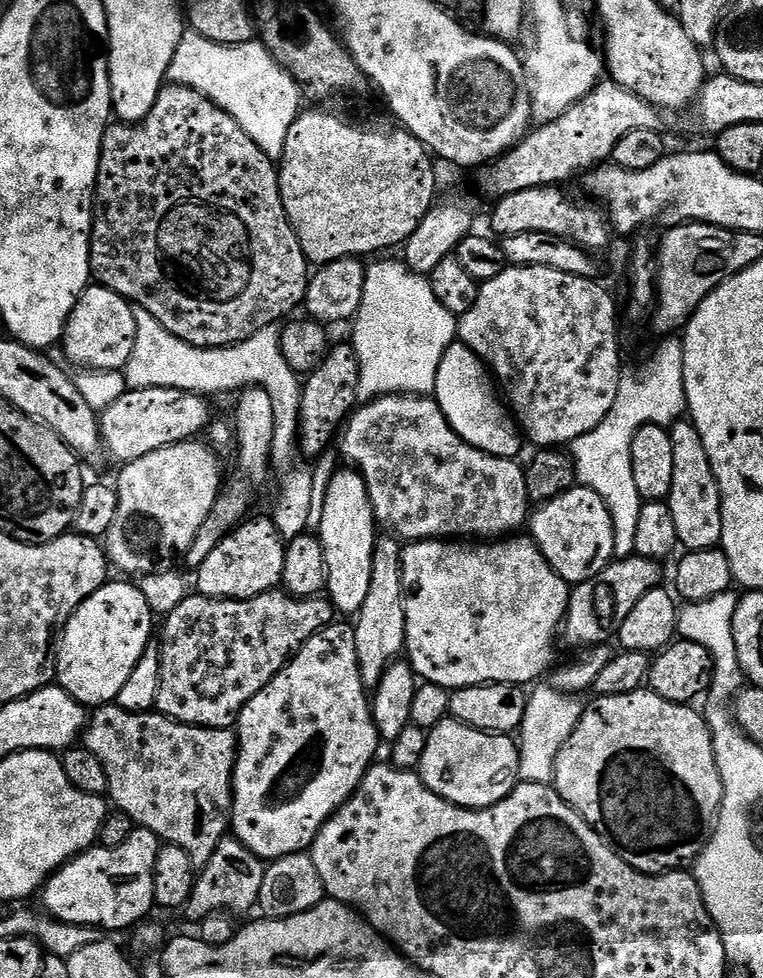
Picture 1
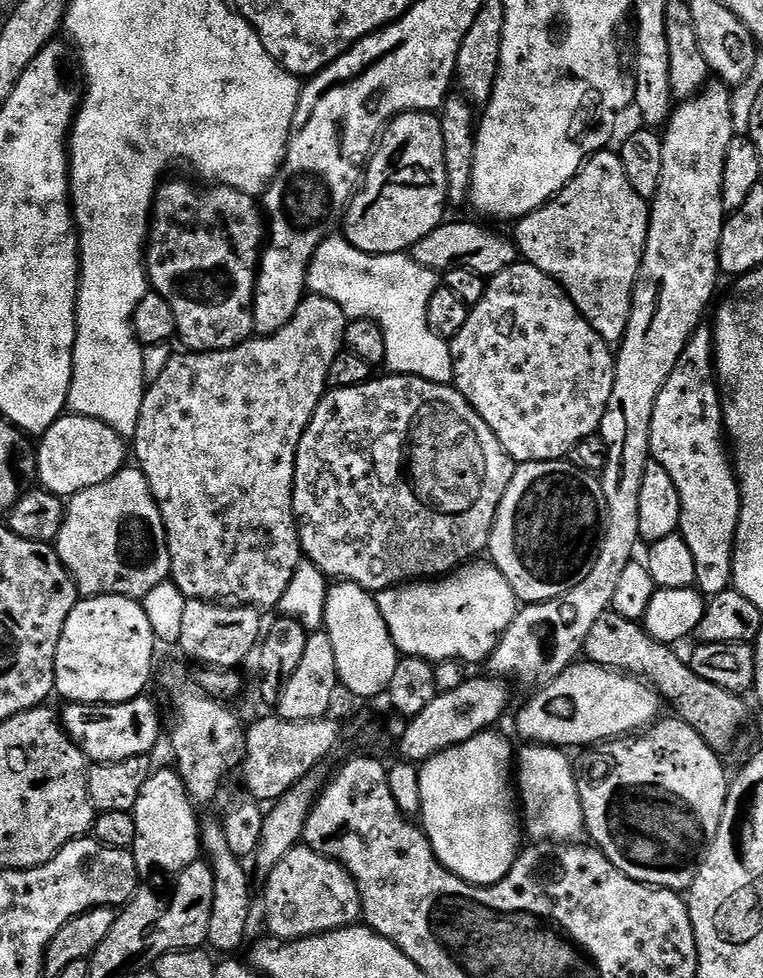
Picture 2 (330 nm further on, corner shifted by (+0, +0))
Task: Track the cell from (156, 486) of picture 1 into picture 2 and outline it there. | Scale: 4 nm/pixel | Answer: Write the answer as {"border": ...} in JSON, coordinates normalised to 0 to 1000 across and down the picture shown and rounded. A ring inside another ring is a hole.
{"border":[[[164,476],[149,490],[93,508],[71,559],[111,610],[187,611],[225,588],[215,531],[189,484],[178,476]]]}

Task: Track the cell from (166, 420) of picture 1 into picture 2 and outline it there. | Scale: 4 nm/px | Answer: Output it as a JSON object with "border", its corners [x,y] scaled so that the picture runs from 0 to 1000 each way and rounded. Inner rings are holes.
{"border":[[[85,423],[72,429],[51,447],[52,458],[46,459],[46,486],[52,487],[51,498],[80,509],[93,509],[118,497],[147,491],[164,478],[164,447],[156,446],[139,431],[98,423]]]}

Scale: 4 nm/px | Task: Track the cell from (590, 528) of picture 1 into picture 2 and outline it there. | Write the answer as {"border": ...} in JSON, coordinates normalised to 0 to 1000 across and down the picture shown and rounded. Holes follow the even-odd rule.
{"border":[[[743,469],[712,470],[683,474],[671,486],[637,564],[668,595],[678,615],[709,618],[752,603],[773,587],[790,548],[790,494]]]}

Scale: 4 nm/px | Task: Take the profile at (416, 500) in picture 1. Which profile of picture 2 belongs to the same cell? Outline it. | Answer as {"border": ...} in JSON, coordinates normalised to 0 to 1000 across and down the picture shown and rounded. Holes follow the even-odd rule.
{"border":[[[503,382],[503,385],[489,387],[481,393],[471,393],[463,397],[443,397],[431,400],[425,408],[419,410],[419,414],[414,417],[414,421],[405,431],[402,440],[396,444],[393,455],[388,461],[388,488],[383,494],[383,520],[388,527],[388,539],[393,541],[393,562],[394,565],[417,581],[425,585],[426,589],[440,595],[455,595],[474,599],[480,604],[489,607],[516,601],[536,595],[549,594],[552,591],[575,591],[588,588],[598,584],[599,581],[615,576],[628,564],[633,565],[640,558],[640,551],[645,545],[645,535],[650,532],[650,522],[658,513],[658,509],[663,505],[663,501],[671,492],[671,486],[676,484],[678,475],[663,464],[663,460],[653,452],[653,448],[647,444],[647,440],[642,440],[642,436],[637,436],[637,431],[623,421],[616,415],[616,411],[607,403],[599,401],[596,396],[586,393],[570,393],[562,389],[554,389],[547,384],[527,384],[523,382]]]}

